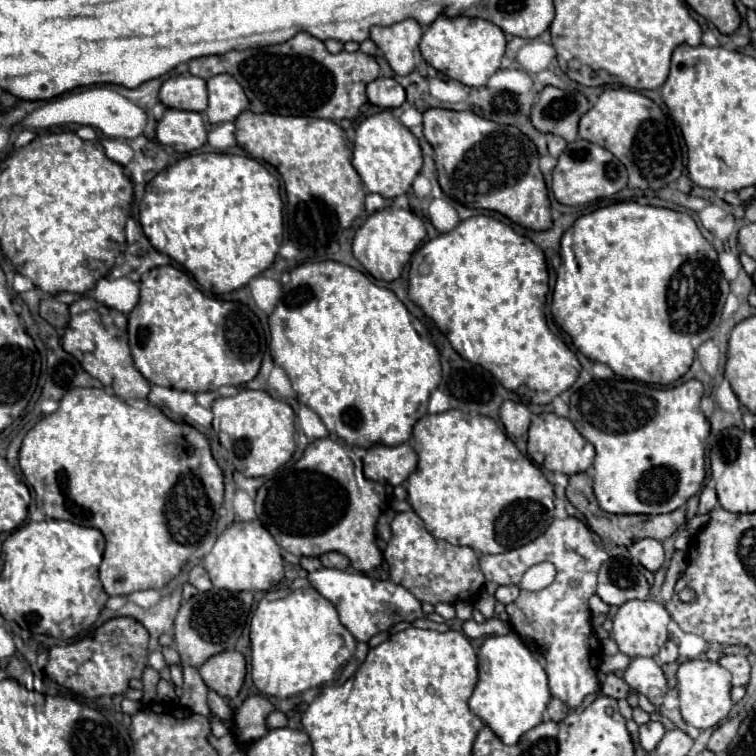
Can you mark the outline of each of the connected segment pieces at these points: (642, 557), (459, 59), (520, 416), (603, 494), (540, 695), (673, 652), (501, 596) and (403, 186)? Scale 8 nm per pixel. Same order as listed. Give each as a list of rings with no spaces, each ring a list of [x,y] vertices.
[[[637,540],[631,548],[629,548],[631,556],[635,560],[639,560],[649,572],[657,572],[661,568],[661,564],[665,562],[665,554],[663,554],[663,546],[659,540]]]
[[[439,16],[439,18],[437,18],[437,20],[435,20],[435,22],[433,22],[433,24],[431,24],[431,26],[429,26],[425,30],[425,32],[423,33],[423,38],[421,38],[421,41],[419,43],[419,49],[420,49],[421,55],[429,63],[427,64],[425,60],[422,60],[421,64],[415,70],[419,72],[419,76],[423,76],[423,78],[427,80],[427,84],[429,84],[428,79],[427,79],[428,75],[432,75],[433,73],[436,72],[440,74],[441,76],[443,76],[445,80],[451,79],[451,80],[458,81],[462,84],[465,84],[465,86],[467,86],[467,91],[468,91],[468,87],[481,88],[481,86],[485,86],[485,84],[487,84],[487,80],[489,80],[489,78],[491,78],[491,76],[493,76],[493,74],[495,74],[497,70],[499,70],[499,66],[501,66],[501,58],[503,58],[503,54],[505,54],[504,58],[507,58],[507,60],[513,60],[517,56],[517,52],[519,51],[519,49],[525,44],[527,44],[527,41],[529,40],[519,38],[519,37],[514,37],[507,44],[507,42],[505,42],[505,34],[503,34],[503,30],[501,30],[501,28],[497,28],[497,26],[493,24],[493,22],[487,22],[487,20],[481,20],[481,18],[447,18],[447,16]]]
[[[513,400],[503,402],[503,406],[501,406],[501,422],[505,426],[507,436],[521,438],[529,428],[529,418],[531,418],[531,412],[529,412],[529,408],[525,404],[513,402]]]
[[[611,378],[585,384],[571,394],[569,420],[577,432],[595,446],[595,476],[593,490],[599,506],[609,514],[665,514],[673,512],[701,490],[705,480],[705,440],[709,422],[703,416],[699,402],[703,384],[687,380],[673,388],[653,388],[643,382]]]
[[[517,634],[489,636],[477,652],[479,682],[469,708],[479,716],[503,744],[517,744],[525,732],[543,722],[545,708],[551,700],[548,677],[535,654],[521,642]]]
[[[667,640],[665,646],[661,648],[659,652],[659,660],[665,664],[665,662],[675,662],[679,656],[679,650],[677,650],[677,644],[673,640]]]
[[[499,586],[495,592],[495,598],[501,604],[511,604],[513,600],[517,600],[517,596],[519,596],[519,586]]]
[[[379,112],[365,118],[355,128],[353,168],[361,176],[369,192],[377,192],[383,198],[397,198],[411,188],[411,182],[423,166],[423,156],[417,138],[389,112]]]

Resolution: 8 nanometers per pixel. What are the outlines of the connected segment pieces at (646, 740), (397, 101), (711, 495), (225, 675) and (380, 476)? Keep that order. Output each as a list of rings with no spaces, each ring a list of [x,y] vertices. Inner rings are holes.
[[[647,722],[643,726],[639,726],[639,744],[641,748],[645,748],[647,752],[651,752],[657,742],[663,738],[665,734],[665,728],[661,722]]]
[[[377,78],[367,84],[367,98],[379,108],[397,108],[405,104],[405,90],[393,78]]]
[[[707,484],[699,496],[699,514],[709,514],[713,508],[717,508],[719,500],[717,500],[717,494],[715,494],[715,488],[713,484]]]
[[[221,652],[203,664],[199,674],[207,688],[223,698],[235,698],[245,680],[245,658],[239,652]]]
[[[409,444],[371,446],[363,456],[363,474],[381,484],[403,484],[417,466],[417,454]]]

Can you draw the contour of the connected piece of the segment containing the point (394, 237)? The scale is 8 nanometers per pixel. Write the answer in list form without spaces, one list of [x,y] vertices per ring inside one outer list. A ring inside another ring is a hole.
[[[385,208],[371,214],[365,220],[365,224],[357,230],[353,238],[353,254],[375,280],[393,282],[401,276],[403,266],[411,260],[413,252],[417,250],[417,246],[423,242],[425,236],[427,236],[425,224],[417,214],[403,208]]]

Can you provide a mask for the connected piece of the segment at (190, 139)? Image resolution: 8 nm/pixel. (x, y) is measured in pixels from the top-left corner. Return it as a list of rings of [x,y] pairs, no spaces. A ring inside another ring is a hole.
[[[169,108],[157,124],[157,140],[175,152],[193,153],[207,142],[207,128],[199,112]]]

